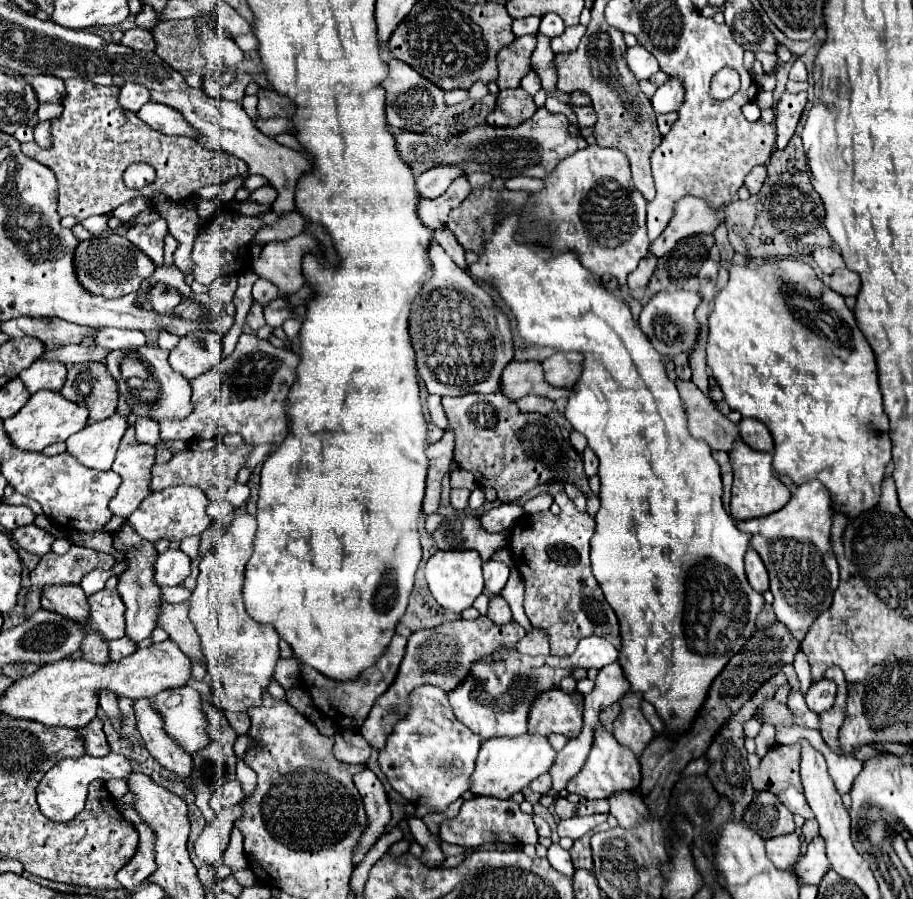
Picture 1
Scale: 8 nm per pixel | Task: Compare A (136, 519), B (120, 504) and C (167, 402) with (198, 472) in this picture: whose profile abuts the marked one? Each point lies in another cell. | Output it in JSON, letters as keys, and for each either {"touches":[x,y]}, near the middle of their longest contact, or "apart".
{"A":{"touches":[182,484]},"B":{"touches":[151,477]},"C":"apart"}

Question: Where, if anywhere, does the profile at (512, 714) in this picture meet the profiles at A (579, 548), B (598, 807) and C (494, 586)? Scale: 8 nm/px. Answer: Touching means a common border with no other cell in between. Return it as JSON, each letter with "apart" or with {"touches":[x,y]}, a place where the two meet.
{"A":{"touches":[577,645]},"B":"apart","C":"apart"}

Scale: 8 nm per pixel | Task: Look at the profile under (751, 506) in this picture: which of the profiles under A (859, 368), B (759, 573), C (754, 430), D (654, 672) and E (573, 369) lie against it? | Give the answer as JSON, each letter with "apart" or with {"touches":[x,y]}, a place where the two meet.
{"A":{"touches":[772,466]},"B":"apart","C":{"touches":[753,447]},"D":{"touches":[731,515]},"E":"apart"}

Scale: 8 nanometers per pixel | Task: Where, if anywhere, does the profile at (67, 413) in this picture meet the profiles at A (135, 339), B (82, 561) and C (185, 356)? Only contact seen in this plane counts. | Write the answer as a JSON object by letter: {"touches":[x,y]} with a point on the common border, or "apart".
{"A":"apart","B":"apart","C":"apart"}

